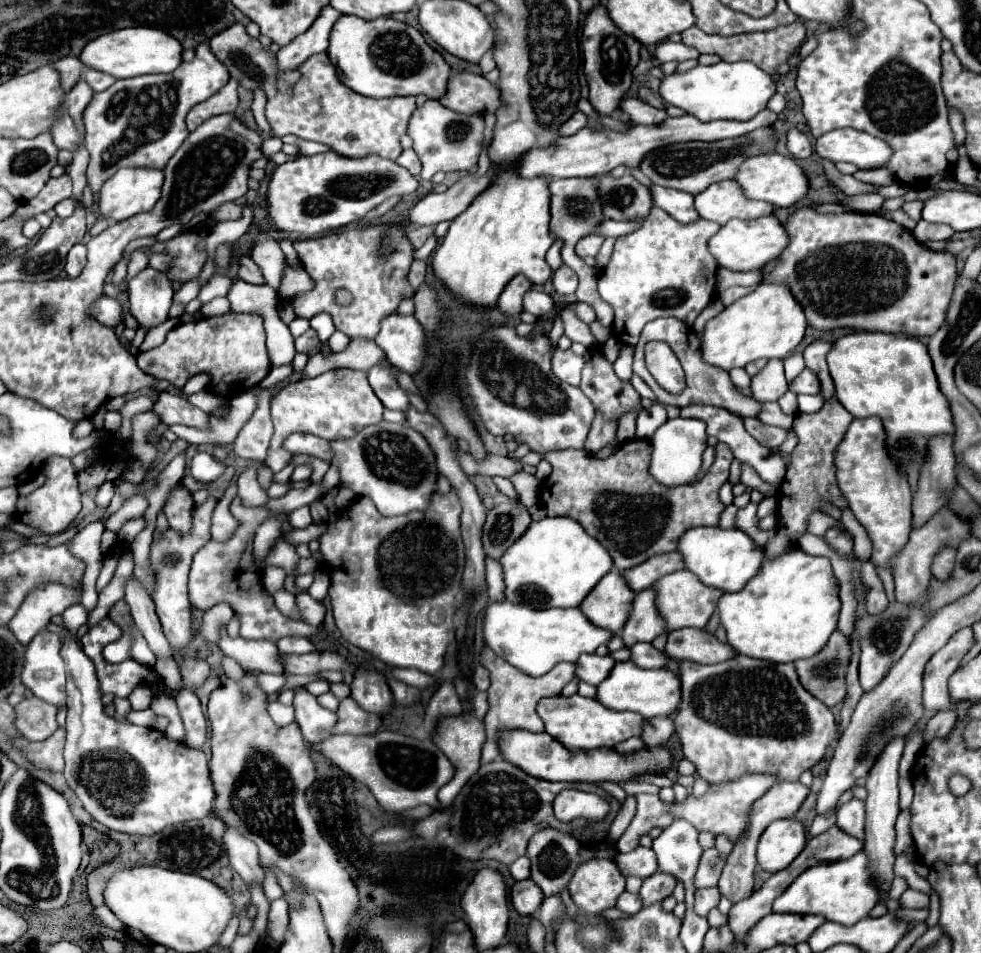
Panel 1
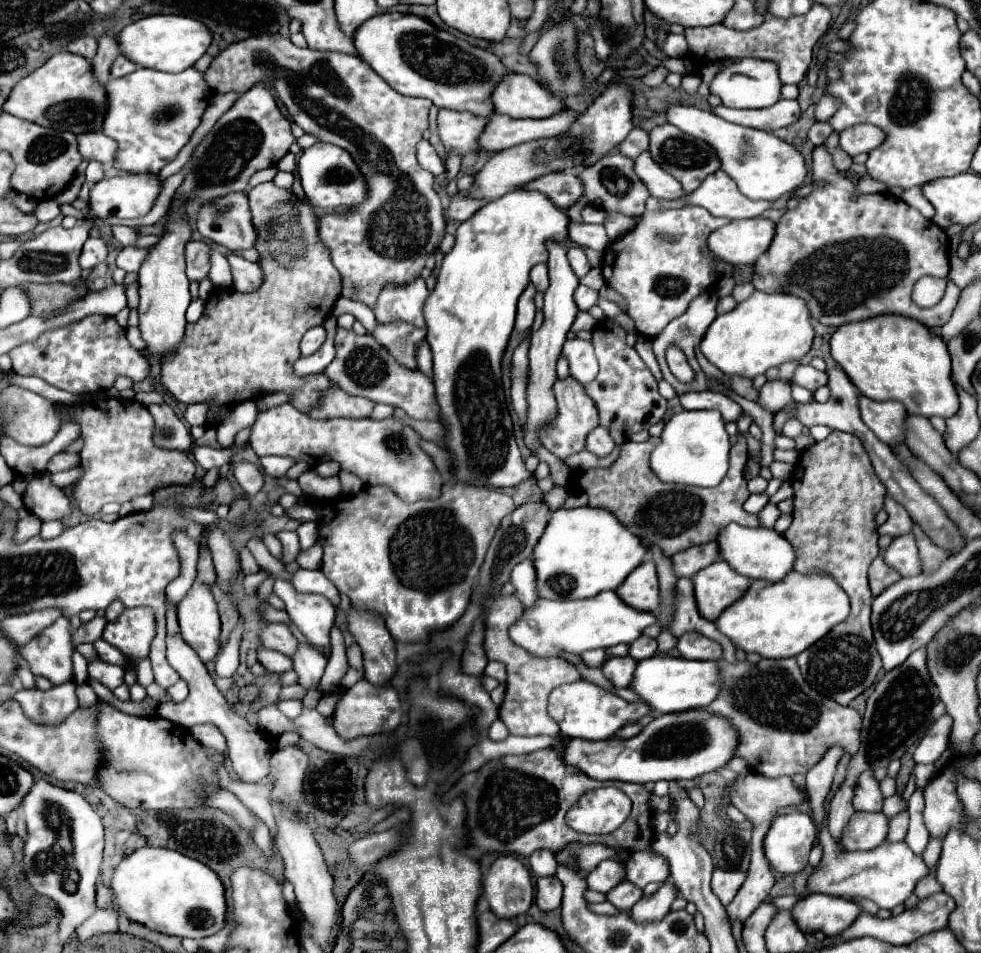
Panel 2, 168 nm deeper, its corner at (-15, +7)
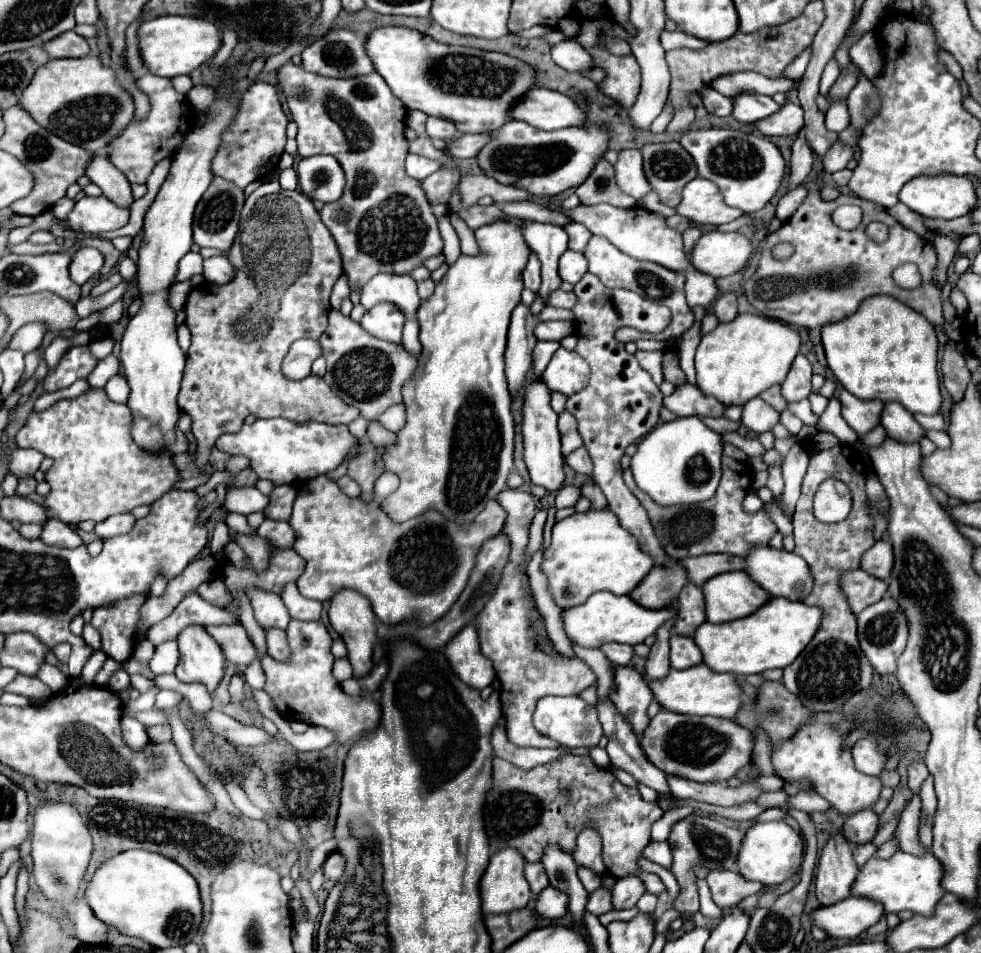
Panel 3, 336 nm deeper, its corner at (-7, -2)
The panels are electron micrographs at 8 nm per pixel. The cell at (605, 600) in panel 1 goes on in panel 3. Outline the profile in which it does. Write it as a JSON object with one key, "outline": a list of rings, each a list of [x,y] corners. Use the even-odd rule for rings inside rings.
{"outline":[[[676,562],[668,566],[654,566],[654,570],[630,592],[630,598],[642,604],[644,608],[664,608],[678,600],[680,590],[688,582],[688,574]]]}

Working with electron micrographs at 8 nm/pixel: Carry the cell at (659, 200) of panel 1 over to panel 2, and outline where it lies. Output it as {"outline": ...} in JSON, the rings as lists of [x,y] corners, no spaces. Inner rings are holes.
{"outline":[[[644,151],[636,161],[634,161],[634,169],[636,175],[646,183],[648,191],[656,197],[656,199],[680,199],[684,195],[688,195],[680,183],[676,183],[676,179],[672,179],[672,175],[668,175],[662,167],[658,167],[650,153]]]}

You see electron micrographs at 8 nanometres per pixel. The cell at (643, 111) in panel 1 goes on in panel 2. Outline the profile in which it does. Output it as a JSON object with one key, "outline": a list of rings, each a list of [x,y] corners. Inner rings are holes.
{"outline":[[[692,105],[668,107],[666,121],[672,123],[674,127],[682,129],[684,133],[710,143],[720,157],[722,171],[732,175],[732,179],[736,179],[738,189],[752,201],[760,201],[760,199],[776,201],[778,197],[782,197],[786,193],[794,193],[796,189],[800,189],[804,185],[804,179],[808,175],[804,157],[800,155],[800,151],[794,145],[778,139],[776,135],[772,135],[768,131],[728,123],[722,117],[716,117],[708,111],[702,111]]]}

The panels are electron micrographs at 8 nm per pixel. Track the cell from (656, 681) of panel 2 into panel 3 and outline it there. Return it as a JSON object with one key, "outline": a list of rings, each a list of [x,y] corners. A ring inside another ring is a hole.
{"outline":[[[698,664],[686,670],[670,670],[670,674],[664,680],[648,682],[648,686],[654,692],[654,698],[660,702],[664,710],[678,712],[678,714],[690,714],[690,716],[718,716],[718,718],[734,718],[740,710],[740,696],[742,688],[738,684],[738,678],[730,672],[718,674],[712,672],[706,664]]]}

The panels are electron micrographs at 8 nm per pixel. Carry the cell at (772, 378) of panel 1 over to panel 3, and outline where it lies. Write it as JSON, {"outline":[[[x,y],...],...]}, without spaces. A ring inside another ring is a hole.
{"outline":[[[752,398],[748,404],[744,404],[742,424],[754,434],[772,430],[778,420],[780,420],[780,414],[772,412],[772,408],[768,404],[764,404],[764,400],[760,400],[760,398]]]}

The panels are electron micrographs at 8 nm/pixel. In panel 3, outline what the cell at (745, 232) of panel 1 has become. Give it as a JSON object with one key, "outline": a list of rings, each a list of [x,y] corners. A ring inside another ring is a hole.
{"outline":[[[706,232],[690,252],[690,262],[696,270],[712,278],[740,272],[752,254],[750,240],[740,232]]]}

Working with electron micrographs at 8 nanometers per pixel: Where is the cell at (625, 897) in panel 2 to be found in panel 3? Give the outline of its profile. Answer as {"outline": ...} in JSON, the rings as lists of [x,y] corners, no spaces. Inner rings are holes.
{"outline":[[[598,888],[596,892],[590,892],[590,894],[588,894],[586,912],[594,914],[594,916],[600,916],[600,914],[610,912],[610,910],[612,910],[612,892],[610,892],[610,890]]]}

